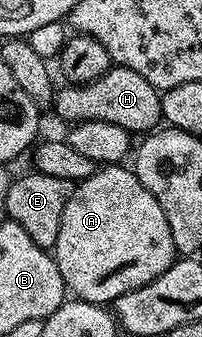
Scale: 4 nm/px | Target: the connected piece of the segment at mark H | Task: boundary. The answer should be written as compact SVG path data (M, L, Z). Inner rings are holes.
M113 67L105 71L101 77L88 85L71 83L57 88L54 93L54 110L67 123L78 121L101 121L102 123L118 123L126 132L133 135L144 135L155 130L161 124L160 95L156 89L138 71Z

